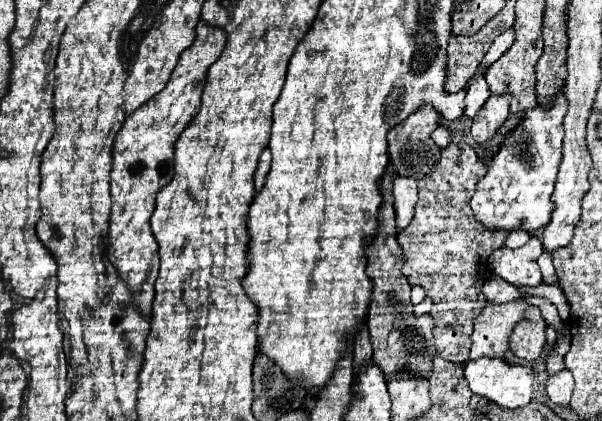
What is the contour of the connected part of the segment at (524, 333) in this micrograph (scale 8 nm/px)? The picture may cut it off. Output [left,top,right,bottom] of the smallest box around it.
[510,306,546,362]

